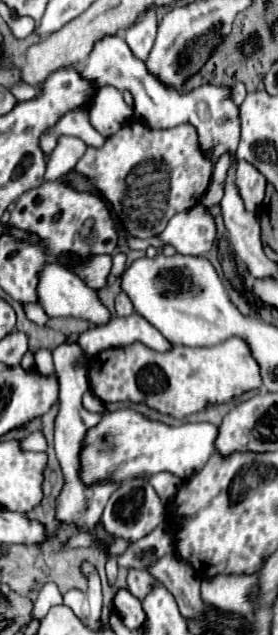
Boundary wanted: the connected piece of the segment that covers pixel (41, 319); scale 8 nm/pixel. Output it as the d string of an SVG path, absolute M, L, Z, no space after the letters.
M23 305L23 307L25 307L27 317L29 317L33 323L37 323L37 325L45 325L45 323L49 321L49 315L41 309L41 305Z

